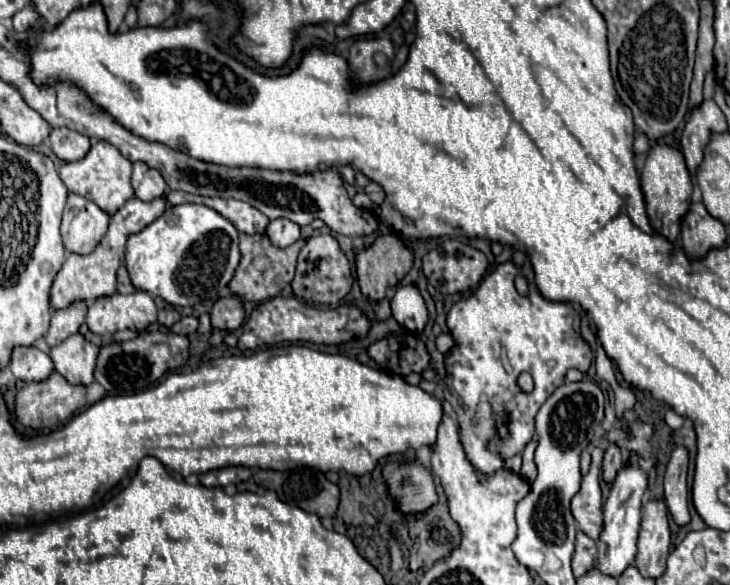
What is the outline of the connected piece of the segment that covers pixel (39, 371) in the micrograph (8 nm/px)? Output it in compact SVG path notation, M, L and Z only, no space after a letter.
M18 347L12 353L10 369L18 379L26 383L38 383L50 377L50 373L54 371L54 363L50 361L50 355L40 351L38 347Z

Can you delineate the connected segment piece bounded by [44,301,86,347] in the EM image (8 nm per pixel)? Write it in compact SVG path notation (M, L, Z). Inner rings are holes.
M76 301L68 309L54 311L48 335L44 337L46 345L48 347L60 345L62 341L66 341L66 337L78 333L78 327L84 323L84 317L86 317L86 303L84 301Z

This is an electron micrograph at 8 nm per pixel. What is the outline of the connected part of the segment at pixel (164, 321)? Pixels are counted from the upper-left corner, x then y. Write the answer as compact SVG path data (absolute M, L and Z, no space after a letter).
M162 309L160 313L158 313L158 323L162 325L162 327L166 327L166 329L170 329L176 321L180 319L180 315L178 315L178 311L176 309Z

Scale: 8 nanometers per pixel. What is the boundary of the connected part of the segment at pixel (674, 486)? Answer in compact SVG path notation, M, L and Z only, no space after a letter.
M676 445L664 475L664 495L666 495L666 505L678 525L686 525L690 521L686 505L688 499L686 473L688 473L688 449L684 445Z

